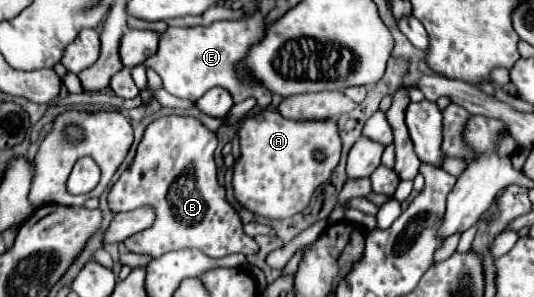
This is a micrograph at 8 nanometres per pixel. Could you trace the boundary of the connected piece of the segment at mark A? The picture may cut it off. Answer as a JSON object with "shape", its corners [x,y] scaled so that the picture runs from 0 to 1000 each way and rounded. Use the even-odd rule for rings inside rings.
{"shape":[[[504,360],[504,367],[481,374],[474,394],[466,387],[451,407],[448,502],[451,502],[451,522],[448,522],[444,549],[436,556],[436,603],[433,603],[436,663],[444,670],[444,684],[451,697],[470,710],[474,724],[522,744],[522,737],[537,737],[537,731],[549,731],[552,717],[567,710],[579,690],[590,636],[620,596],[620,582],[627,576],[627,562],[635,556],[635,535],[639,535],[639,461],[635,461],[627,401],[549,407],[549,401],[530,401],[511,360]],[[594,502],[612,522],[612,535],[605,549],[594,549],[586,535],[586,515]]]}

